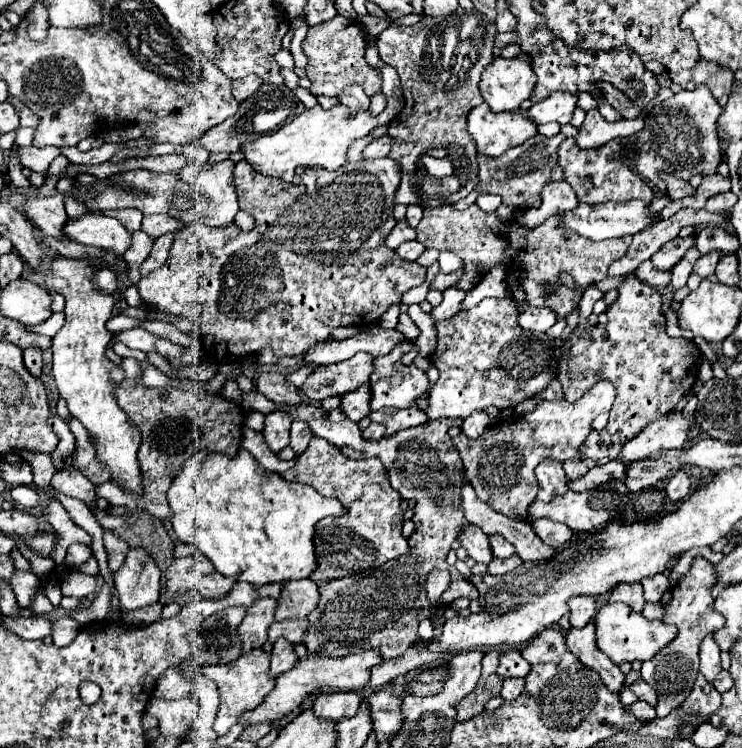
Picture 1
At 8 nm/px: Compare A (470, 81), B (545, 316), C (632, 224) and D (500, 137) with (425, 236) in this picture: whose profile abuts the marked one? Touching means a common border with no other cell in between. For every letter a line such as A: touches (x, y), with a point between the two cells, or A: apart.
A: touches (438, 206)
B: touches (548, 308)
C: touches (582, 234)
D: apart

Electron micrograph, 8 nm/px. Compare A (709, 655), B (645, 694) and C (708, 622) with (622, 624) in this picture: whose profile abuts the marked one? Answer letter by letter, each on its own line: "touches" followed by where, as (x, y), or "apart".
A: apart
B: apart
C: touches (668, 643)

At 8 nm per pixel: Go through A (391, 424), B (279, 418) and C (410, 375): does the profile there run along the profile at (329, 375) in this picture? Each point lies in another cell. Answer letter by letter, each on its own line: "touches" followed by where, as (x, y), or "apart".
A: apart
B: apart
C: touches (372, 369)

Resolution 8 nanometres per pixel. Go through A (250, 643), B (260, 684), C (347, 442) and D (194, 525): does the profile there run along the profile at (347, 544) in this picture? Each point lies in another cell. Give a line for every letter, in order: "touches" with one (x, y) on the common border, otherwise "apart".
A: apart
B: apart
C: touches (363, 458)
D: touches (315, 530)

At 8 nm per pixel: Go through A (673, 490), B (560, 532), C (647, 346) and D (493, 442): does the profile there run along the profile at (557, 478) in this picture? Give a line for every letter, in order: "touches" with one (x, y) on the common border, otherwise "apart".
A: apart
B: apart
C: touches (564, 471)
D: touches (536, 475)

